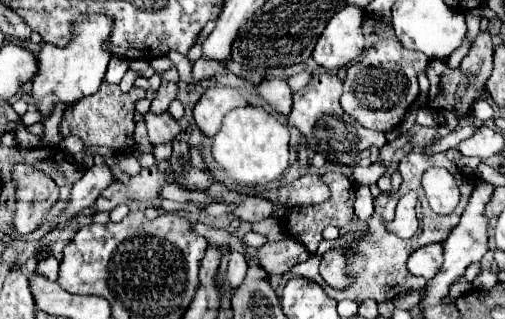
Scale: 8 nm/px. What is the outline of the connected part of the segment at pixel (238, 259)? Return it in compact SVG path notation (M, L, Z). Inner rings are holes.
M230 252L230 260L228 260L228 272L226 272L226 280L230 282L232 288L238 288L242 284L246 276L246 258L240 252Z

